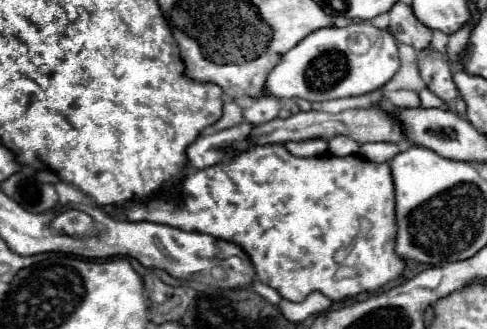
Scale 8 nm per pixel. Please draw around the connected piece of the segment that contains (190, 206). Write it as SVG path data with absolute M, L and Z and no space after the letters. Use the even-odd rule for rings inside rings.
M263 144L259 148L251 146L247 152L237 154L227 162L187 172L177 186L177 192L181 194L179 202L155 196L149 204L135 200L127 202L123 208L117 208L117 212L127 214L127 220L131 222L159 222L241 246L253 262L257 280L275 288L285 300L301 302L311 292L321 292L329 300L339 302L359 294L377 292L401 278L405 270L405 258L395 252L395 186L387 162L375 164L355 154L345 158L331 154L297 158L289 154L283 144ZM339 268L351 270L349 276L337 280Z

